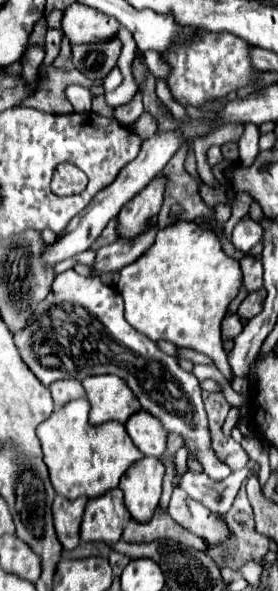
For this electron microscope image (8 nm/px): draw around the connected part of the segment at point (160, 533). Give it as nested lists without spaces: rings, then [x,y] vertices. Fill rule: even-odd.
[[[158,510],[154,520],[148,524],[138,524],[130,520],[130,524],[124,528],[124,534],[122,534],[122,540],[126,542],[154,542],[160,538],[172,538],[172,540],[178,540],[180,544],[192,546],[194,550],[206,550],[206,544],[200,536],[186,532],[162,510]]]

